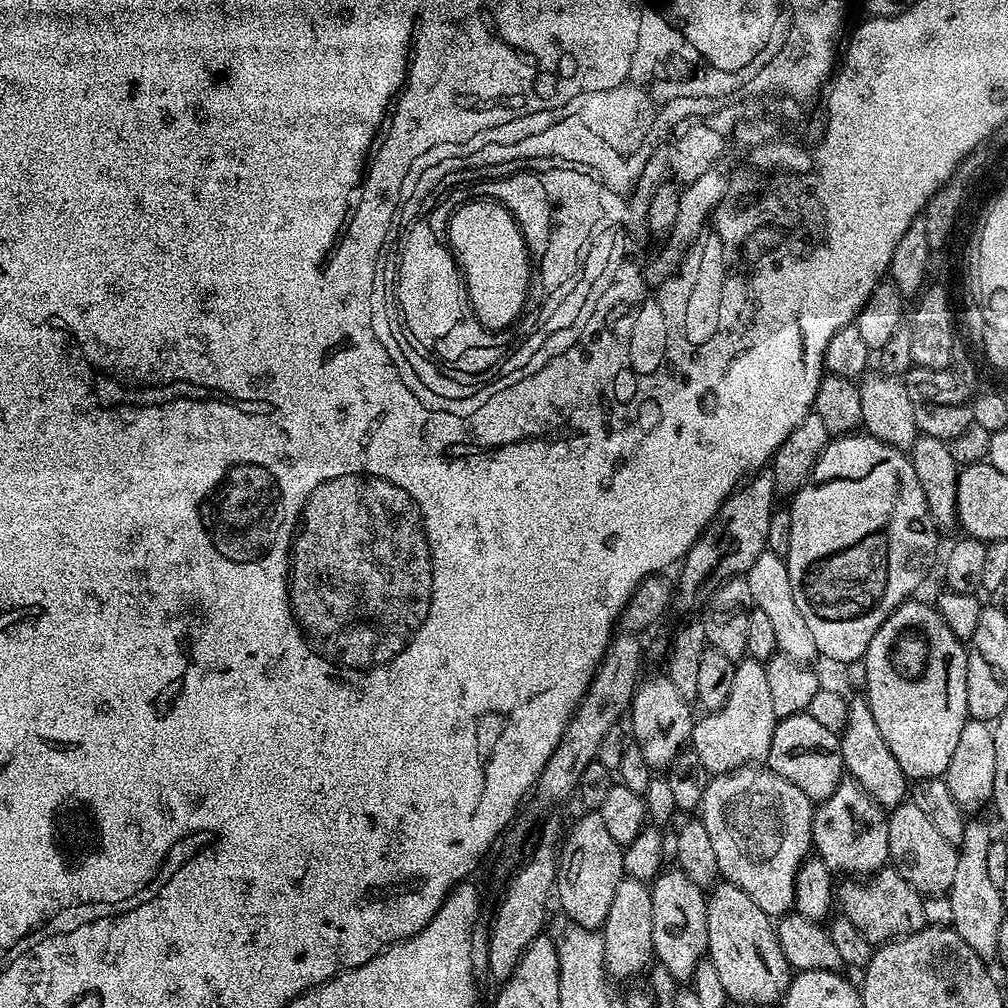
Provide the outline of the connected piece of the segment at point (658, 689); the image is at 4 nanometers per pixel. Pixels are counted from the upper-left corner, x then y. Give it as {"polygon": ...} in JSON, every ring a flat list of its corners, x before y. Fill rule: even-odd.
{"polygon":[[667,675,652,676,649,680,647,677,641,679,640,683,636,685,636,693,632,695,630,709,630,720,632,716,631,739,642,750,649,768,653,770,667,769,672,761,680,755,685,745,691,741,694,715,692,716,691,710,688,708,691,708,689,701,684,700,682,694,678,694,678,690,674,690,674,682,670,682]]}

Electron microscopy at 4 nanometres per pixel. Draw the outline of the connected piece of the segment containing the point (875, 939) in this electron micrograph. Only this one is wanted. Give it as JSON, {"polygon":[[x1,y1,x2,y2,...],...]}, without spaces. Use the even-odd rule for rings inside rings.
{"polygon":[[885,866,878,872,865,875,863,878,844,878,838,884,838,904,842,909,842,915,858,928,863,938,866,938,873,946,887,944,889,940,897,939,901,936,909,936,918,930,926,927,924,922,924,901,925,897,916,891,902,874,896,871,895,867]]}

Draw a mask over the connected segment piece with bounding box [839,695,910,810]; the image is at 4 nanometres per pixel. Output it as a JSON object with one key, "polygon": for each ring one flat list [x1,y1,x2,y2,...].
{"polygon":[[863,695,847,701,848,721,844,723,843,732,839,733,840,749,844,759,845,773,864,788,864,793,881,808,891,810,905,803,910,792,910,781,904,775,902,766,898,766,898,758,890,754,890,746,886,746,886,738,878,730,878,722,870,714,870,706]]}

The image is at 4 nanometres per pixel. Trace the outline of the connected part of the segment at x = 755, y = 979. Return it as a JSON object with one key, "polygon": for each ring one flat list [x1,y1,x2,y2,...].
{"polygon":[[720,882,707,893,707,959,711,960,729,1001,740,1004,772,1004,788,991,794,975,782,954,773,917,768,916,738,886]]}

